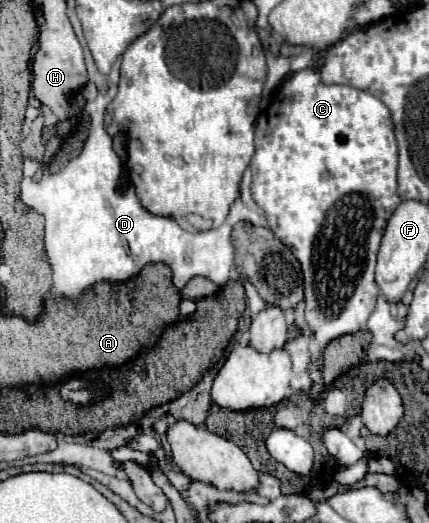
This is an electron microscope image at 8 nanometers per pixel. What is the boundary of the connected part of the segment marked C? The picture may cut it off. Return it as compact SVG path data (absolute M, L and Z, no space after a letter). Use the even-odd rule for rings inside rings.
M305 68L293 76L289 76L285 80L285 84L281 86L281 90L275 94L271 106L265 110L265 118L259 118L255 124L255 156L251 160L251 172L253 172L253 180L251 180L251 194L253 200L263 208L265 218L271 226L271 232L297 256L301 270L303 270L303 280L305 280L305 320L313 332L311 344L309 344L309 352L311 352L311 366L309 366L309 378L313 380L311 384L311 400L319 402L323 396L323 382L321 382L321 354L323 348L335 340L341 338L345 334L355 334L365 330L367 318L375 308L377 296L379 296L379 288L375 284L375 260L377 260L377 250L379 250L379 242L383 236L383 230L387 226L387 220L391 218L393 210L397 208L397 204L401 202L399 194L397 194L397 144L395 144L395 134L393 134L393 120L391 120L391 112L389 108L375 96L371 96L369 92L357 90L353 86L341 86L341 84L323 84L319 70L317 68Z

